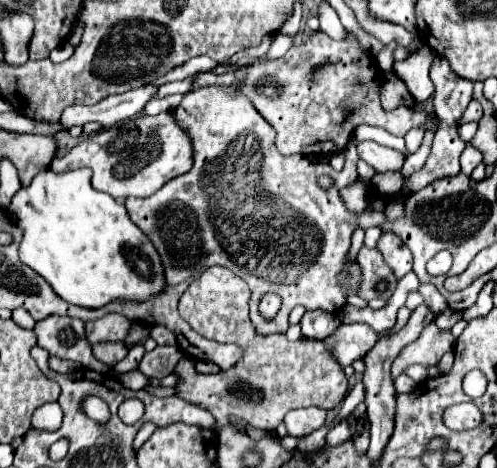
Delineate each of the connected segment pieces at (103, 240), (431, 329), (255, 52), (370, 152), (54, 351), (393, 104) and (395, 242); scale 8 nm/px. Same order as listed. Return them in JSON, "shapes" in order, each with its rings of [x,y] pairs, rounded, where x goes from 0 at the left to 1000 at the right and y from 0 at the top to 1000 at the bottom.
{"shapes":[[[[103,361],[78,370],[54,404],[38,404],[18,438],[34,481],[50,489],[38,524],[38,553],[74,579],[107,613],[107,622],[135,647],[203,660],[227,643],[288,647],[332,622],[328,558],[292,498],[260,468],[256,447],[223,417],[187,408],[179,395],[179,361],[151,361],[139,370],[107,370]]],[[[863,690],[843,724],[827,737],[819,737],[803,759],[799,767],[791,771],[791,784],[787,784],[787,797],[791,806],[807,801],[823,780],[851,780],[851,784],[867,784],[867,780],[879,780],[883,767],[899,754],[899,750],[911,750],[915,741],[915,720],[903,712],[903,707],[887,707],[875,690]]],[[[555,73],[533,77],[531,83],[525,88],[525,92],[519,98],[499,103],[499,105],[489,105],[489,107],[481,109],[479,113],[475,113],[473,118],[469,118],[461,126],[461,130],[457,132],[455,139],[461,139],[461,141],[469,139],[491,122],[523,124],[523,122],[531,120],[539,111],[553,79],[555,79]]],[[[755,301],[718,306],[718,327],[726,340],[734,340],[742,353],[751,353],[763,370],[803,365],[811,357],[811,331],[803,323],[771,314]]],[[[103,673],[70,690],[74,737],[95,746],[107,763],[147,771],[175,788],[195,788],[199,771],[183,754],[183,737],[171,720],[171,690],[147,677]]],[[[771,156],[771,177],[767,177],[767,224],[777,237],[791,237],[807,224],[835,229],[831,207],[823,203],[819,186],[791,160],[791,156]]],[[[771,498],[759,515],[759,532],[767,536],[775,562],[787,571],[799,600],[811,596],[827,579],[831,549],[827,549],[823,532],[815,528],[815,519],[795,498]]]]}

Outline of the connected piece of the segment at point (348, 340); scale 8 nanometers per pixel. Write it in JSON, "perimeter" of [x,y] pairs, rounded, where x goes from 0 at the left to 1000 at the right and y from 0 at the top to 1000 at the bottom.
{"perimeter":[[[710,690],[710,694],[686,694],[662,720],[658,737],[670,746],[678,771],[686,771],[686,780],[698,784],[718,767],[730,767],[755,733],[759,733],[759,712],[746,712],[738,694]]]}

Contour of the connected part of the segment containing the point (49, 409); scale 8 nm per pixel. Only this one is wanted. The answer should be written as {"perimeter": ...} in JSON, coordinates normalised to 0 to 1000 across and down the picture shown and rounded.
{"perimeter":[[[119,861],[87,865],[66,887],[66,912],[74,912],[74,917],[107,921],[107,917],[119,917],[119,908],[123,908],[123,870],[119,870]]]}

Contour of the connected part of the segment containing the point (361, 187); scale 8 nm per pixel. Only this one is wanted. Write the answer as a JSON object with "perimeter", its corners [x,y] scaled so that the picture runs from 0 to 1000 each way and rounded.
{"perimeter":[[[726,382],[714,395],[686,404],[686,421],[694,421],[694,434],[714,455],[722,455],[734,442],[734,412],[738,412],[738,391],[730,391]]]}

